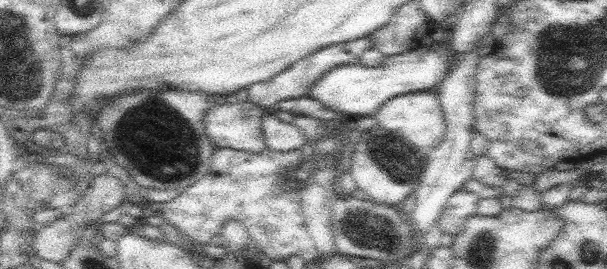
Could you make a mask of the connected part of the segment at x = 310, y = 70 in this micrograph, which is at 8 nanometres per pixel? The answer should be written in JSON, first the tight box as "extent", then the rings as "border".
{"extent":[248,36,372,110],"border":[[[365,36],[355,41],[347,41],[343,45],[329,45],[325,49],[318,49],[315,53],[296,61],[290,68],[284,69],[270,81],[251,85],[248,94],[249,103],[261,106],[265,110],[278,106],[280,101],[307,96],[311,92],[311,88],[331,69],[349,63],[359,63],[360,57],[367,49],[371,49],[371,45],[372,37]]]}

